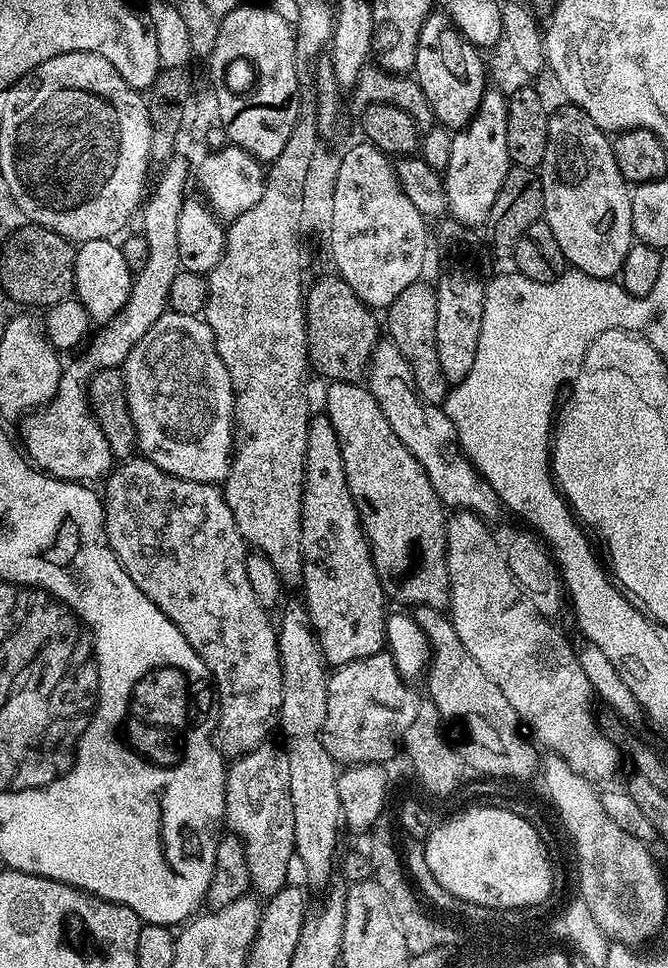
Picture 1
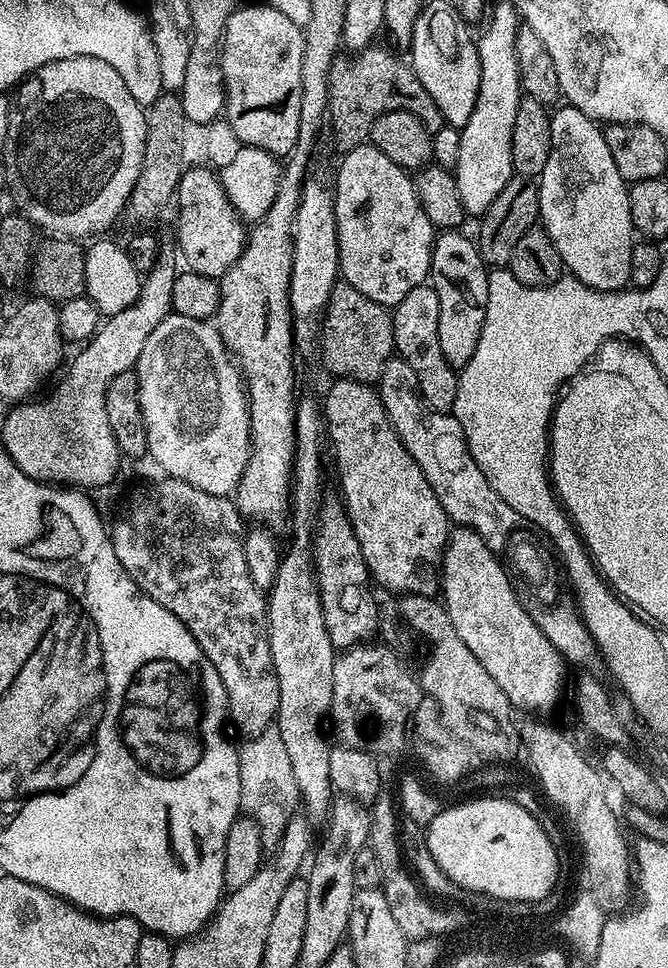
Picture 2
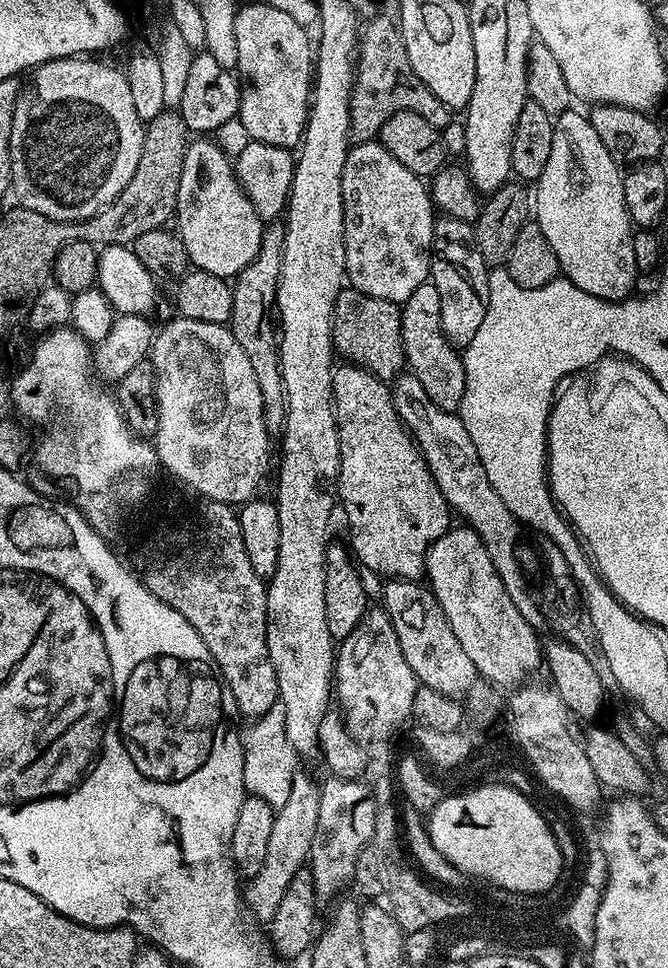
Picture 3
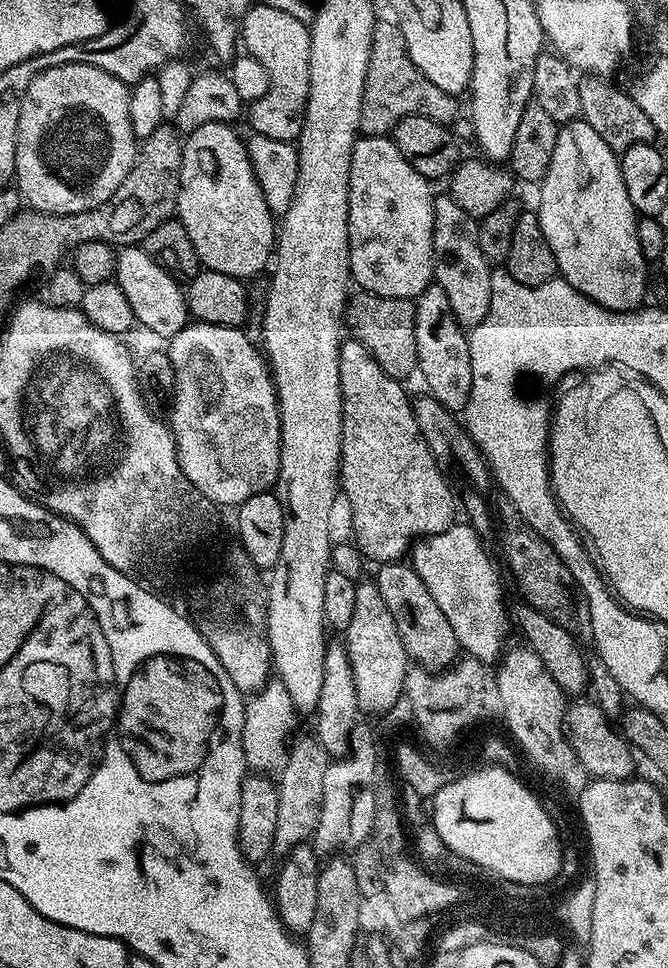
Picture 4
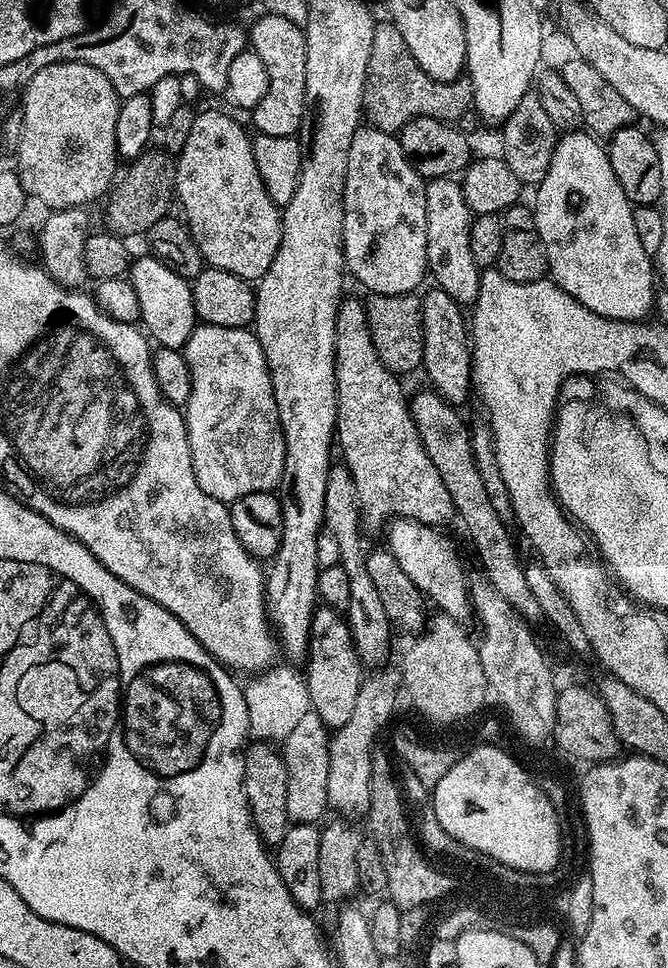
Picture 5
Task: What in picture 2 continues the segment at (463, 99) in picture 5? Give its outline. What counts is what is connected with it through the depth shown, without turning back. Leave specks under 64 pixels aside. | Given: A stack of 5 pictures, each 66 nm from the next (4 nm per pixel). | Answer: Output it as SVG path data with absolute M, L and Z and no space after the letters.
M371 44L361 49L354 58L338 56L331 64L328 79L329 117L334 122L334 140L339 153L349 152L365 143L371 126L382 113L402 109L414 113L431 134L445 127L441 111L414 74L411 65L396 56L393 49Z

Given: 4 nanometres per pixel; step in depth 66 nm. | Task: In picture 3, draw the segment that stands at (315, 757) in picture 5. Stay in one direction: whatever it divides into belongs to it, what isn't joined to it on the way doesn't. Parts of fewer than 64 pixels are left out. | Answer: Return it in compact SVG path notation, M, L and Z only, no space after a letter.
M297 770L290 782L290 796L275 811L274 830L270 830L270 843L266 849L266 859L262 862L262 870L250 877L242 892L242 899L253 921L272 921L282 903L282 894L286 894L286 886L290 886L294 874L298 874L298 870L307 865L310 846L314 846L314 830L318 830L319 801L320 784L312 781L304 770Z

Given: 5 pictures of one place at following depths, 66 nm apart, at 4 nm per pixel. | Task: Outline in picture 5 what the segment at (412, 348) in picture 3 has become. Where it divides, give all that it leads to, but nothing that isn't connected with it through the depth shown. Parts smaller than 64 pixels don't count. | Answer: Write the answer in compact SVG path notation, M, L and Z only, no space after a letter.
M435 286L421 299L422 338L424 339L424 358L422 372L428 375L431 391L436 392L448 404L461 406L468 400L468 388L473 387L472 382L472 349L470 347L470 328L466 323L466 312L461 304L454 302L446 290Z

